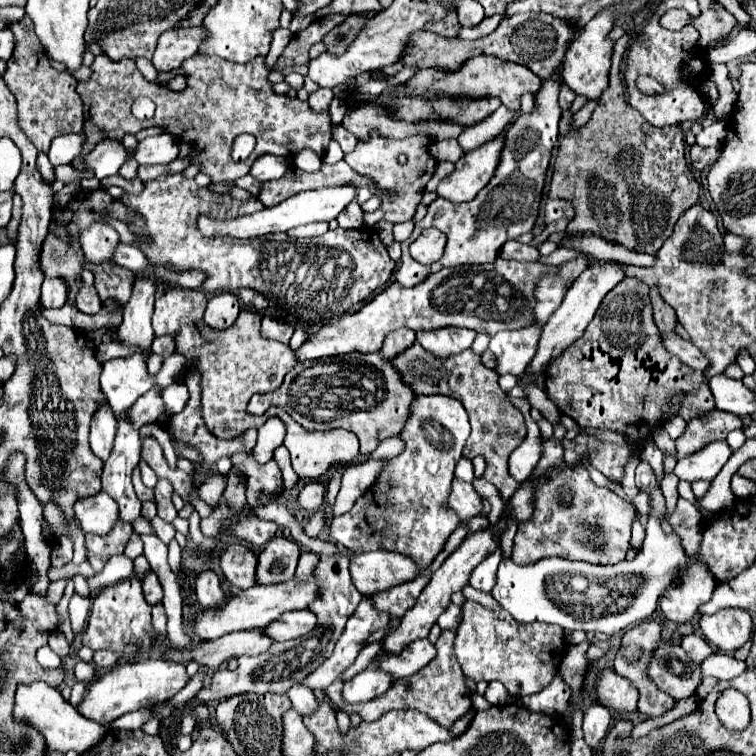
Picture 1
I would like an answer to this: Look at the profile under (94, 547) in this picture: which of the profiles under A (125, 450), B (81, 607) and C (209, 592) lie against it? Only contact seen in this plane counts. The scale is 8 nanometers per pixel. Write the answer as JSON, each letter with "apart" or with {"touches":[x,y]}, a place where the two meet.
{"A":{"touches":[125,520]},"B":"apart","C":"apart"}

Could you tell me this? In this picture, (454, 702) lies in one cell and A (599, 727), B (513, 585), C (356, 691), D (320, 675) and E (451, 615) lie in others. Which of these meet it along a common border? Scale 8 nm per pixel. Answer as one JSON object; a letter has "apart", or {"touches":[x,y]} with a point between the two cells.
{"A":"apart","B":"apart","C":{"touches":[362,701]},"D":{"touches":[332,683]},"E":{"touches":[449,628]}}

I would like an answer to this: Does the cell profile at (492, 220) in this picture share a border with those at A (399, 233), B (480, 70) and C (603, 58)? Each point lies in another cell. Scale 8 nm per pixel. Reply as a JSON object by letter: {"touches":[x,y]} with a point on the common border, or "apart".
{"A":{"touches":[410,235]},"B":{"touches":[540,86]},"C":{"touches":[561,77]}}

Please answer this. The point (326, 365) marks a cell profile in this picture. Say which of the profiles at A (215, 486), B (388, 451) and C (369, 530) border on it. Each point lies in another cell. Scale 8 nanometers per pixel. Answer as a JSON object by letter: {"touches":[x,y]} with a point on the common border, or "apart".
{"A":"apart","B":{"touches":[382,441]},"C":{"touches":[408,415]}}

